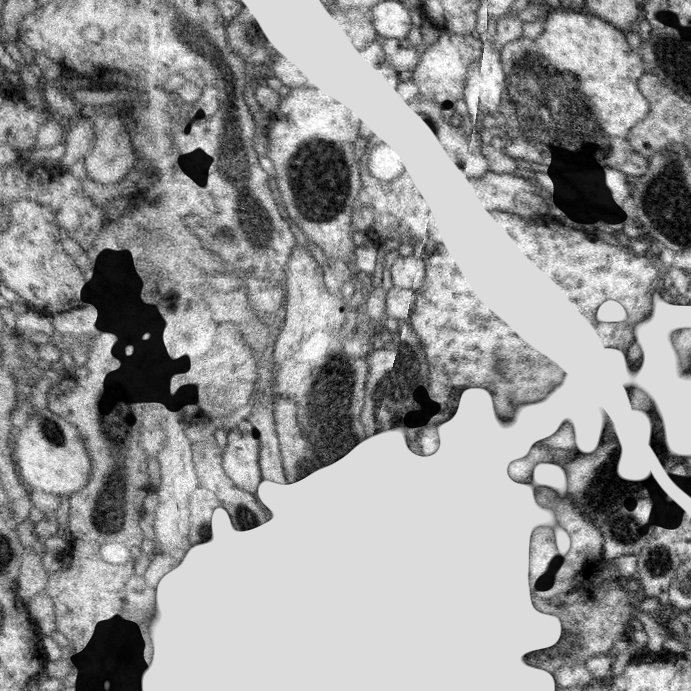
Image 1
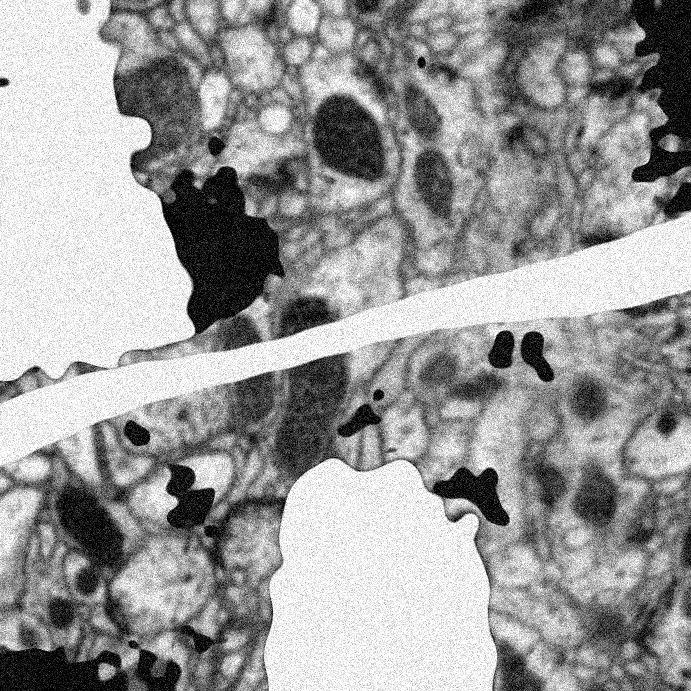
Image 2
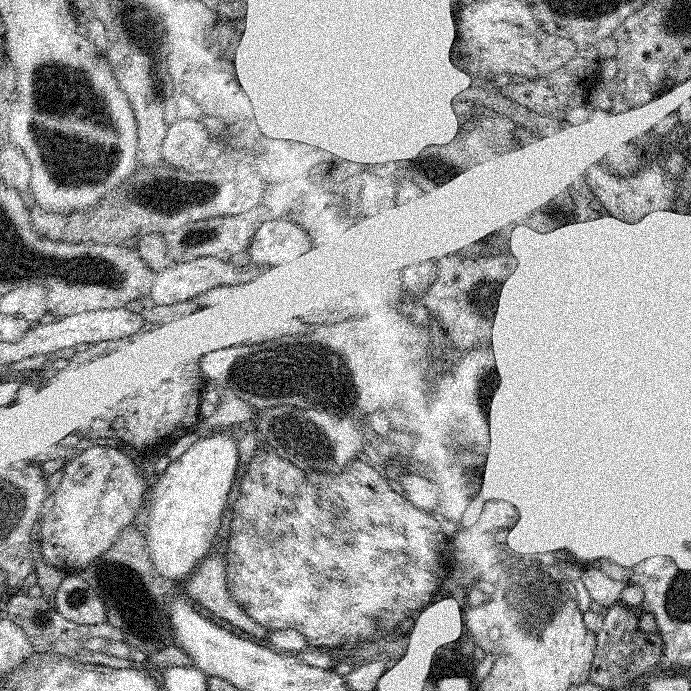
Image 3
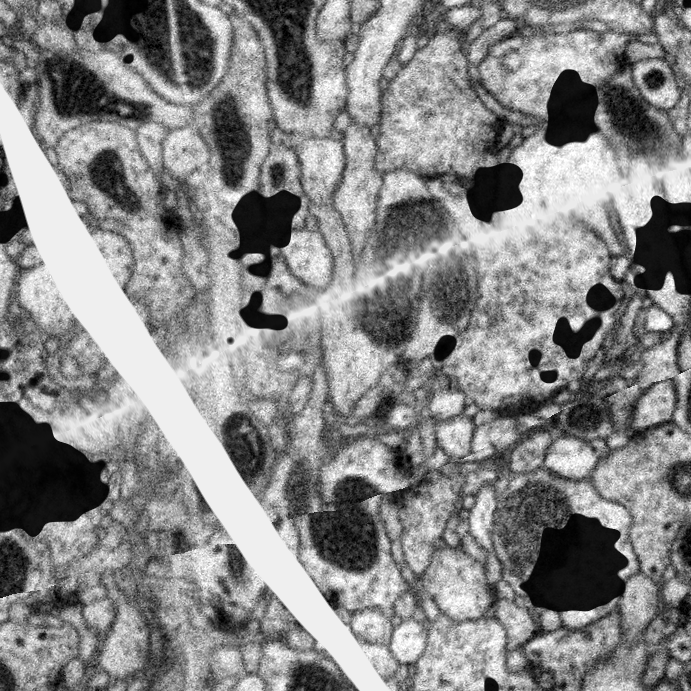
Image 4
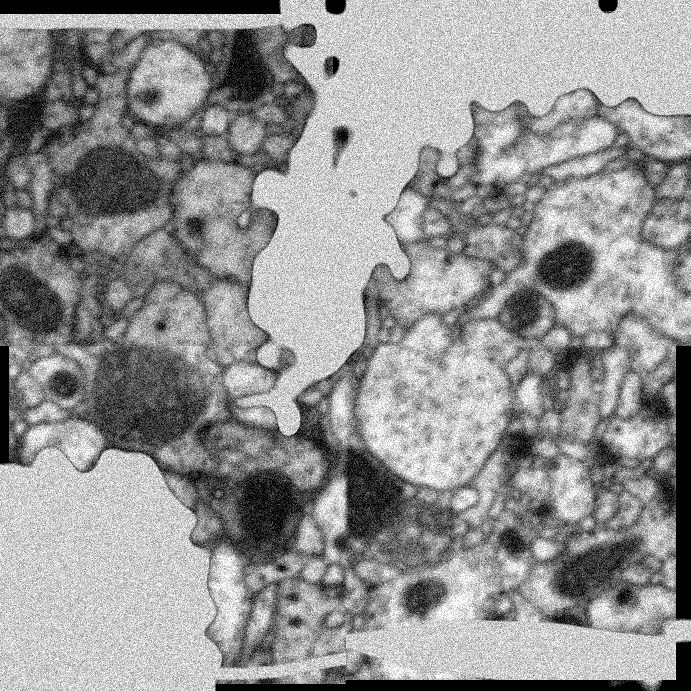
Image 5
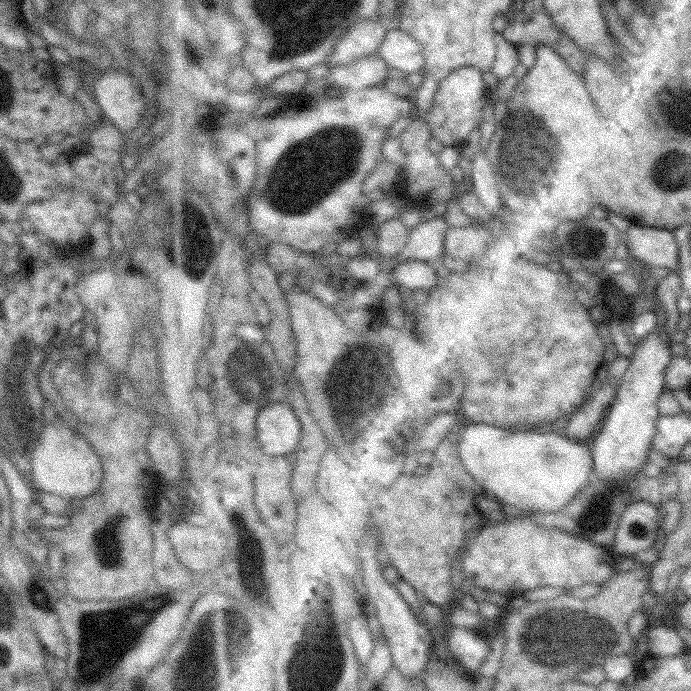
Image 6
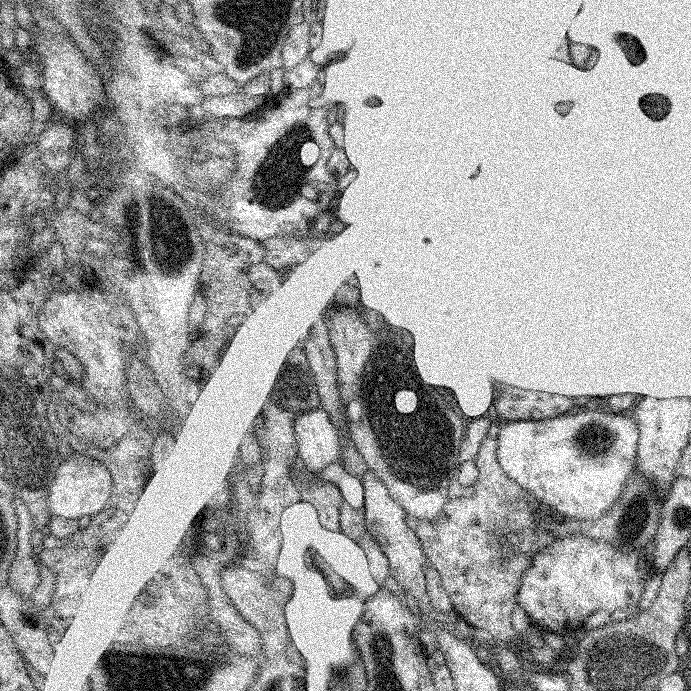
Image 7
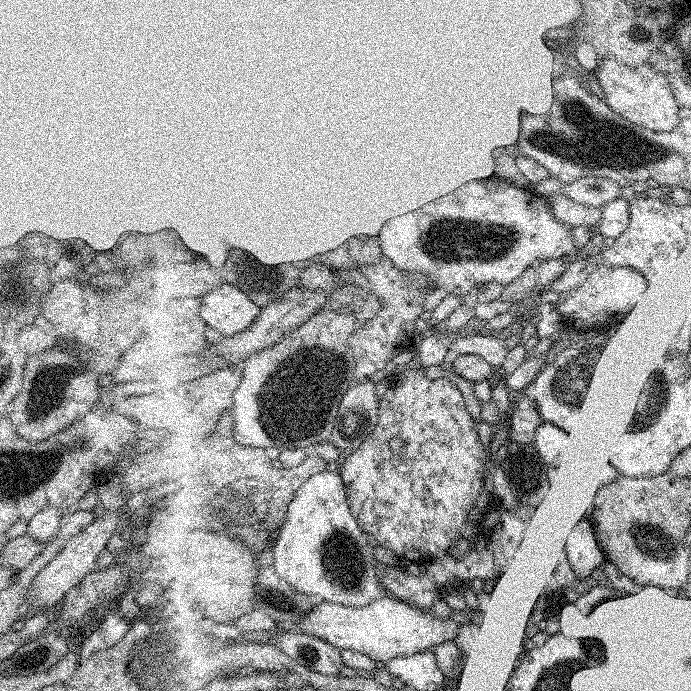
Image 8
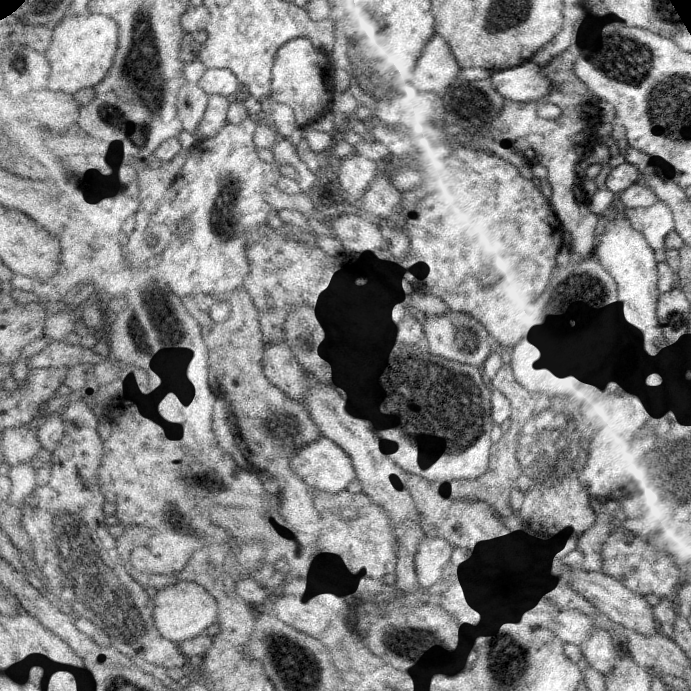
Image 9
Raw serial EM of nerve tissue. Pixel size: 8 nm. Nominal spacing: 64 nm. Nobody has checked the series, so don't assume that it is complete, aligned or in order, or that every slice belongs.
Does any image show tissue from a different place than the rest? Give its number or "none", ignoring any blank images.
5

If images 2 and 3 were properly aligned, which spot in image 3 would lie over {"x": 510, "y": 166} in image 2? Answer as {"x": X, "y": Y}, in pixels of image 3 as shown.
{"x": 539, "y": 217}

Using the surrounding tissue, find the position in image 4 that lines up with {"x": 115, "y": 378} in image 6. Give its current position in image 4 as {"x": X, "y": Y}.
{"x": 161, "y": 330}

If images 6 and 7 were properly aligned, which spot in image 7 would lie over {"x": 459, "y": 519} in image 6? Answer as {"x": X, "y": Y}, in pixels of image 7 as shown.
{"x": 514, "y": 539}

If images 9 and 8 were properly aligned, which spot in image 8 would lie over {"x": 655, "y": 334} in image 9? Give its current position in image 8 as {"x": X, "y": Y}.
{"x": 296, "y": 632}

